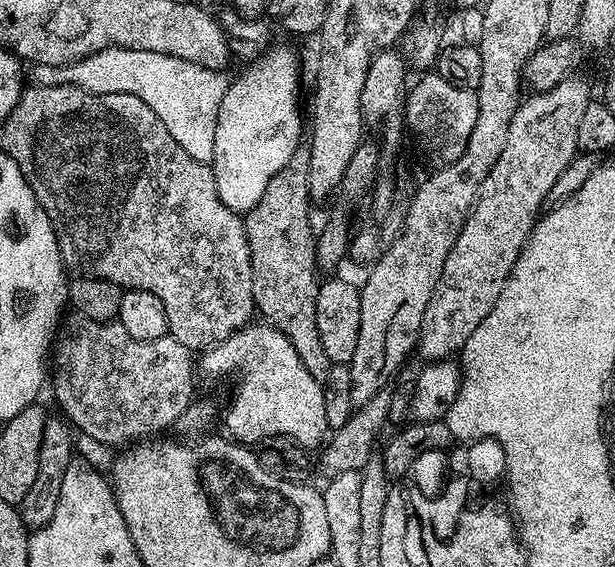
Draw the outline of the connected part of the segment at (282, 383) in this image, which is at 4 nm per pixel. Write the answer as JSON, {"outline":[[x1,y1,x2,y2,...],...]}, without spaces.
{"outline":[[254,325,243,326,201,355,203,372,214,378,221,374,234,374,237,370,242,373,238,378,238,387,230,398,230,407,226,410,229,437,243,444,256,444,268,436,286,436,301,446,313,448,328,434,323,383,317,382,308,373,308,368,300,364,296,348,288,344,275,326]]}

